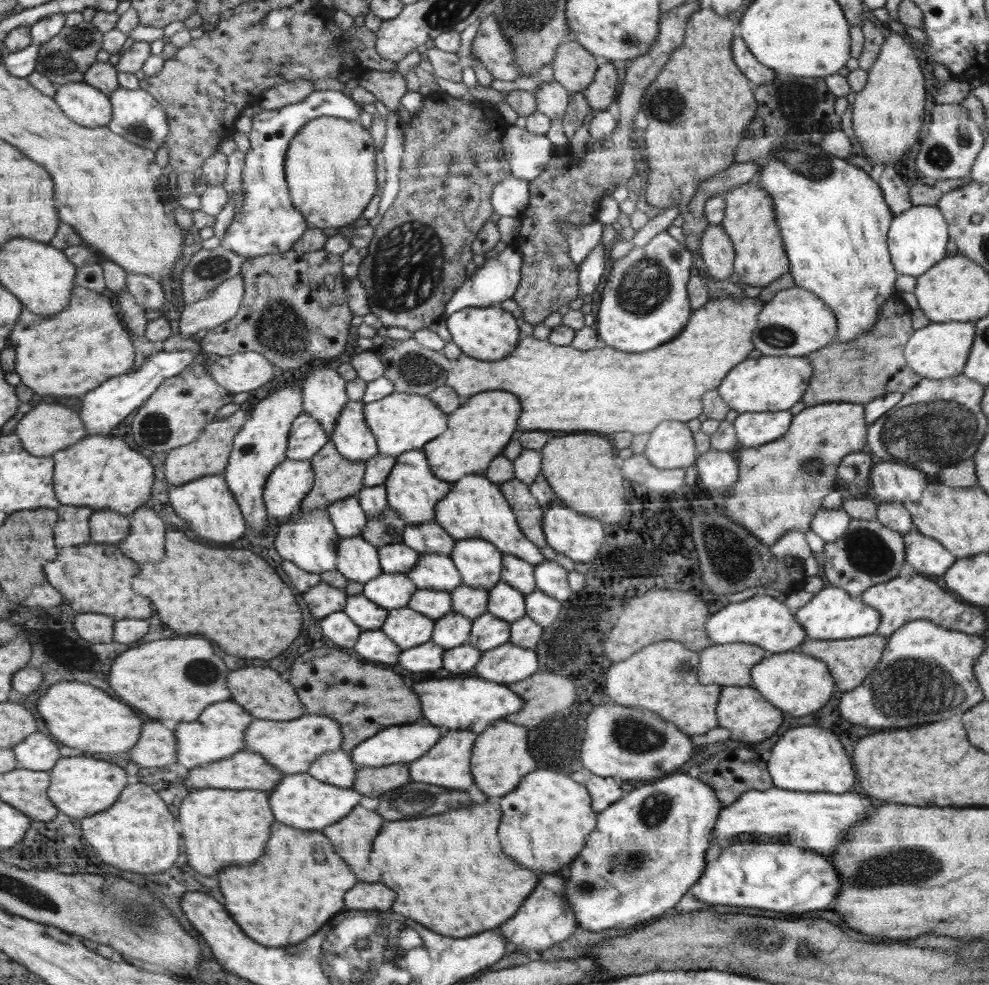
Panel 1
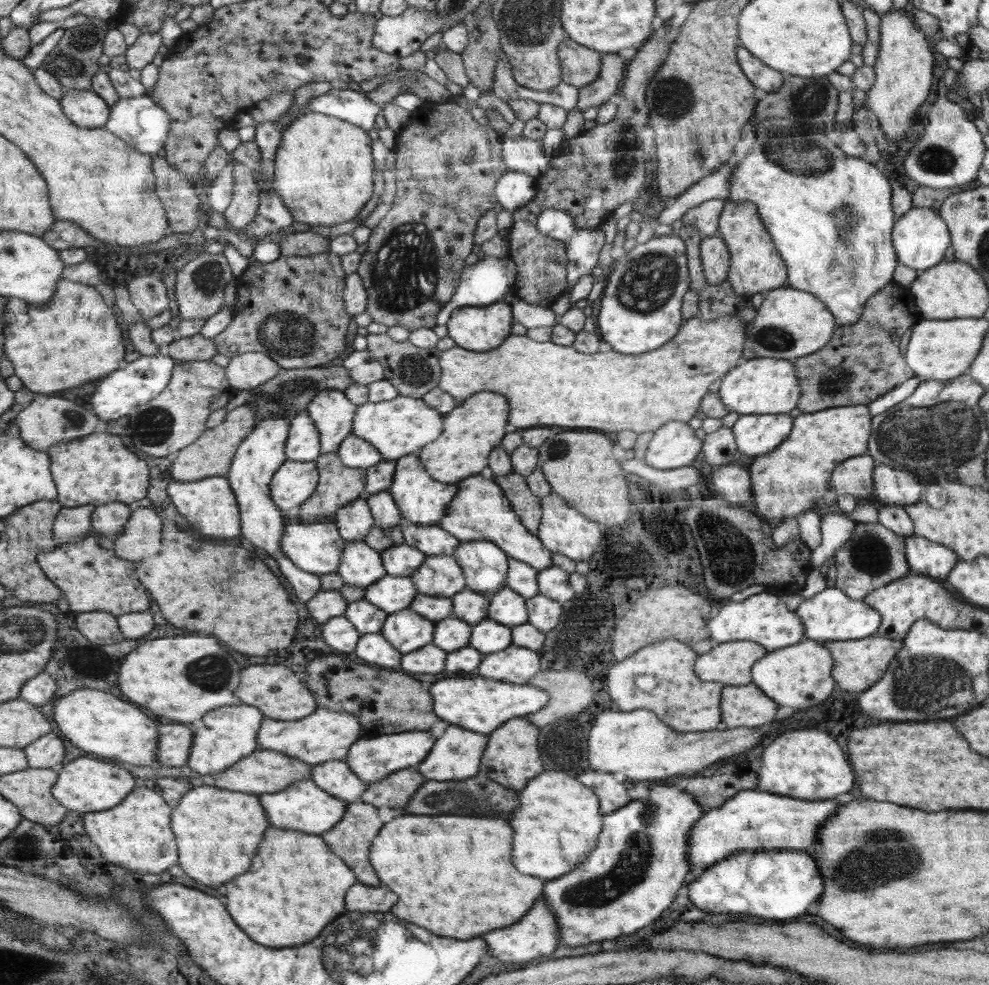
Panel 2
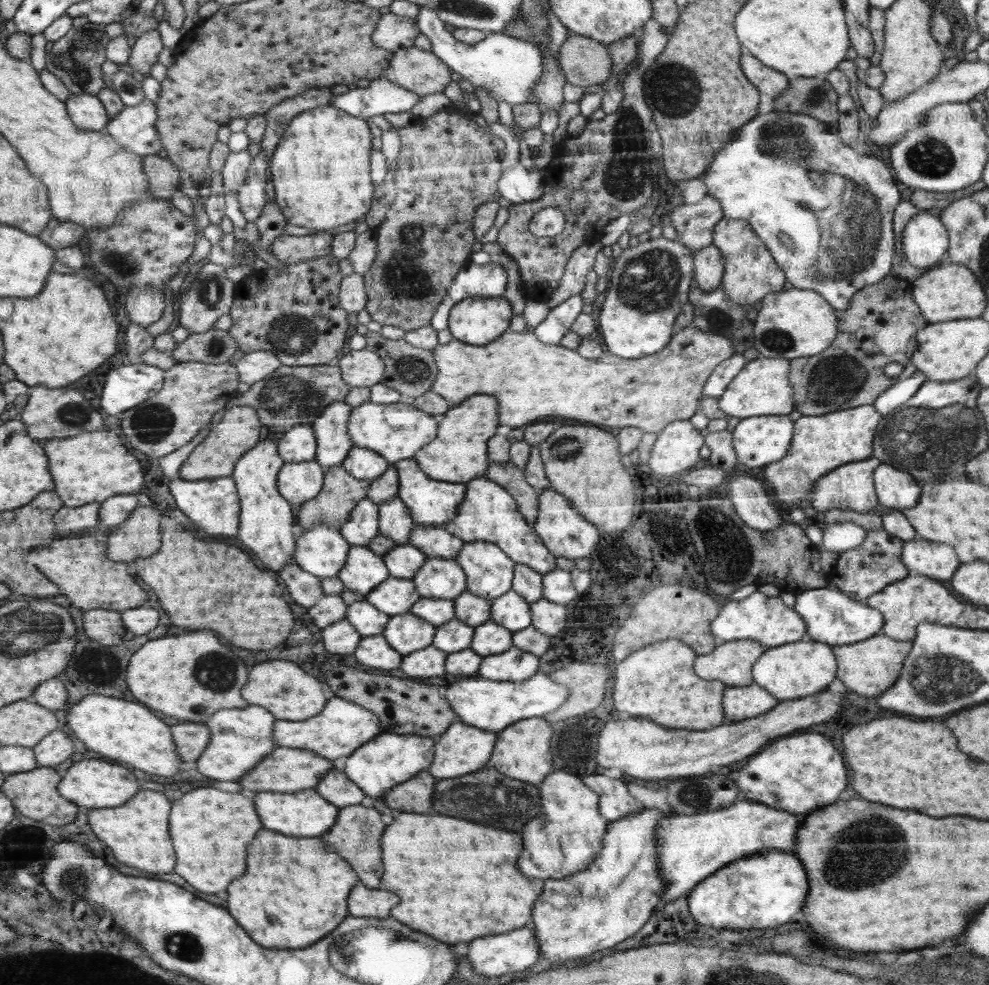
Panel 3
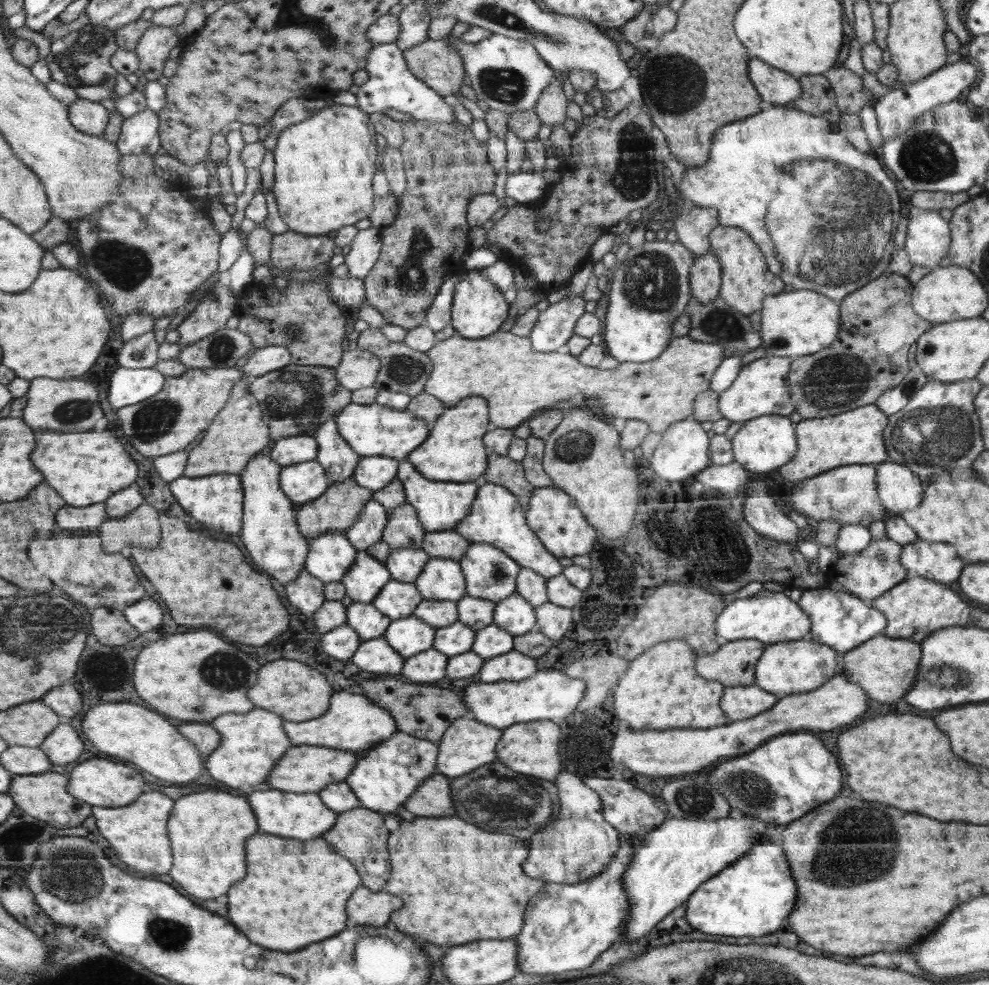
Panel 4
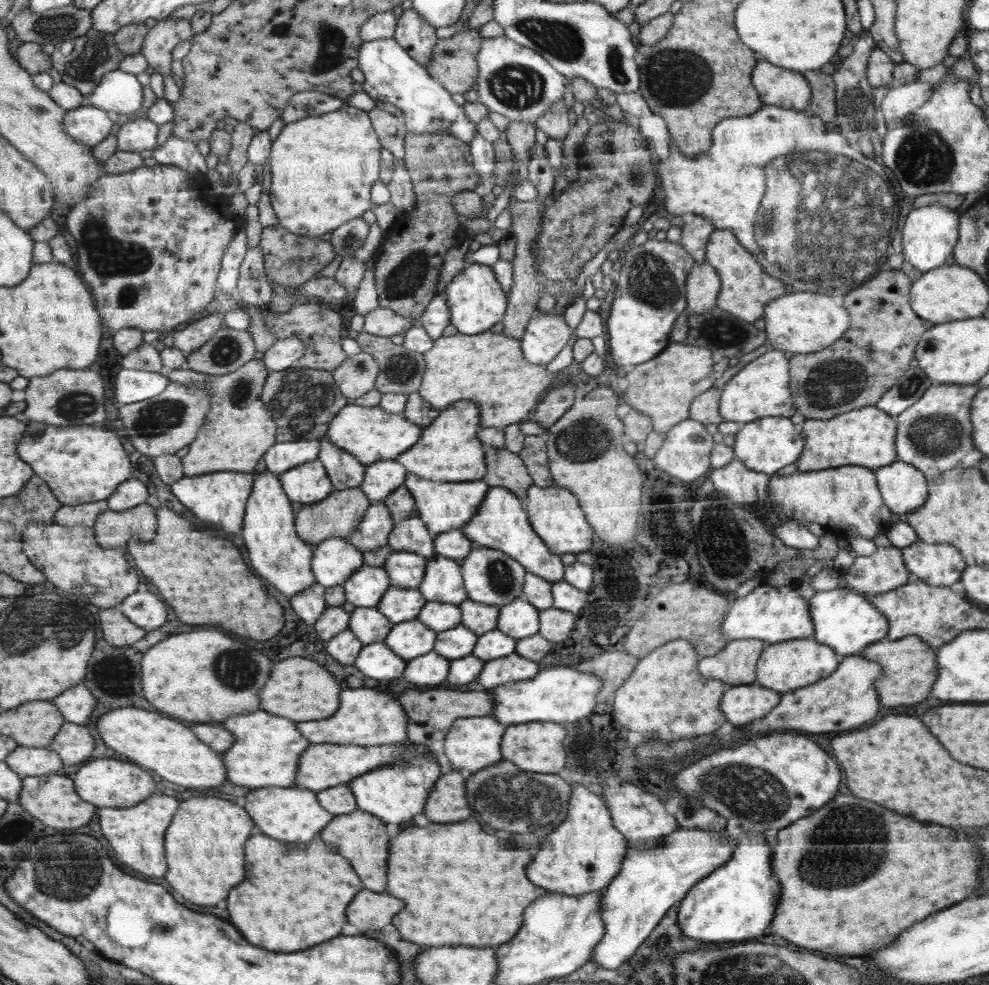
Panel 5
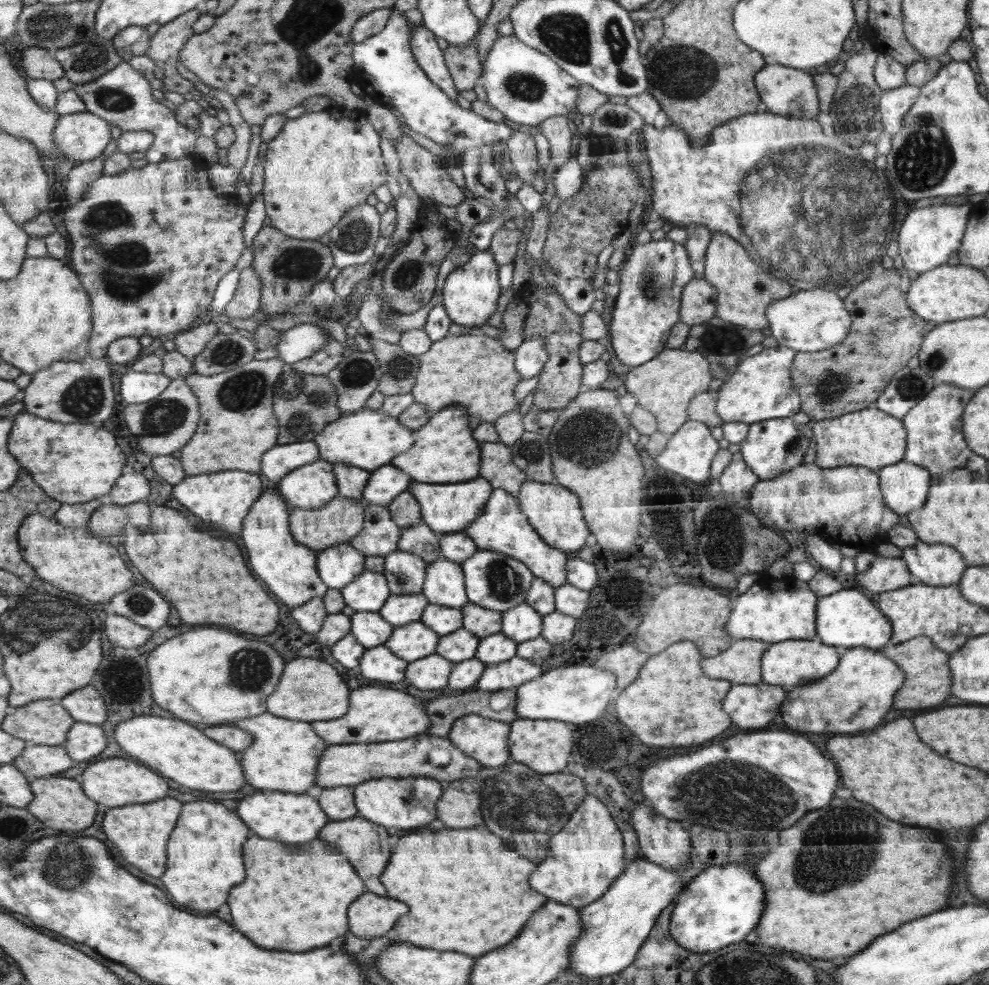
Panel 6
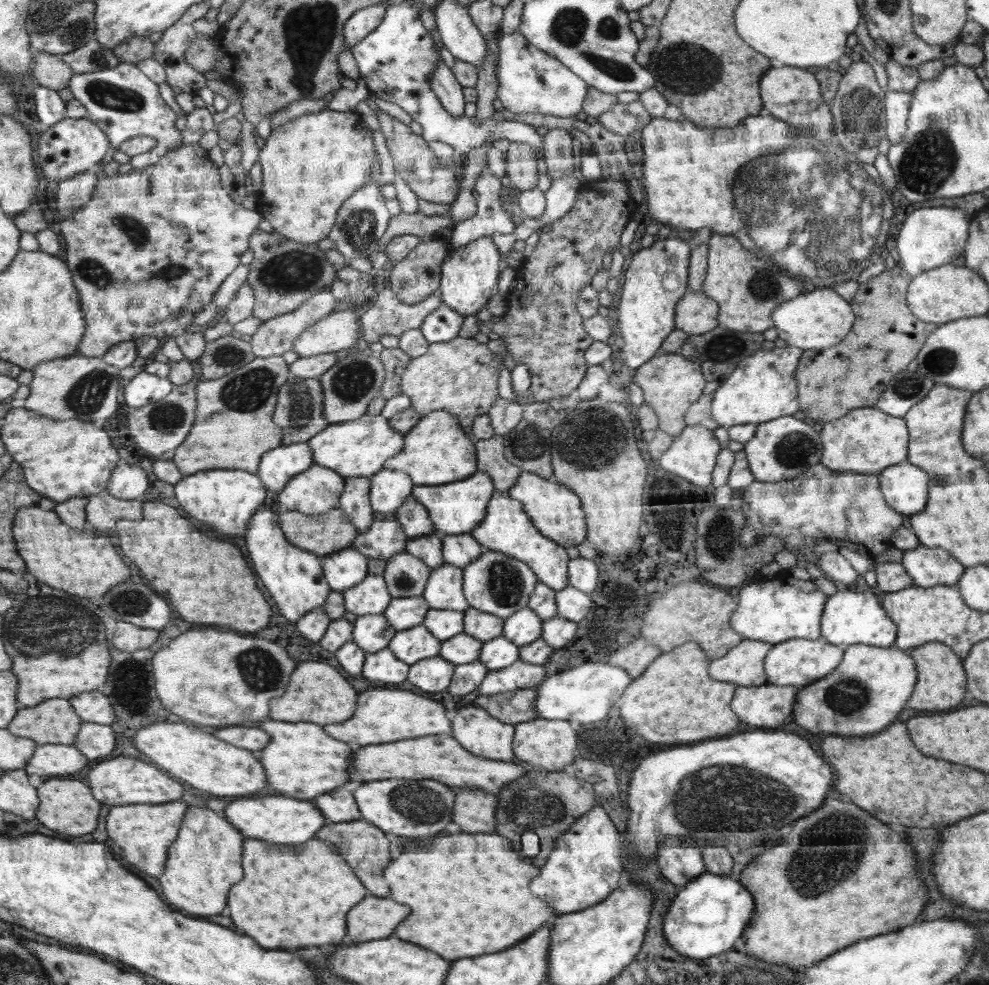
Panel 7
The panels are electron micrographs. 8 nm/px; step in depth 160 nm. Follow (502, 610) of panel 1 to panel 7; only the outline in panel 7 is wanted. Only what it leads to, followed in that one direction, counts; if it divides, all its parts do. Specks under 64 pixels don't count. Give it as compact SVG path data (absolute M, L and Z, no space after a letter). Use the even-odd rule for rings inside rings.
M524 608L505 619L502 636L516 646L526 646L537 641L544 632L544 620L537 611Z

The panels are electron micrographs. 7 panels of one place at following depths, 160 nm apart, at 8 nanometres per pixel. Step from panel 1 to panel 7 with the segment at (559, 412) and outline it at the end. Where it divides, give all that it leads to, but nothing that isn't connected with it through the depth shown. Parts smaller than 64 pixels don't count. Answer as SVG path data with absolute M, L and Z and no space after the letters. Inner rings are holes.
M453 338L448 342L429 343L428 351L414 359L414 366L406 370L401 392L410 397L411 407L421 417L445 410L461 420L468 434L477 418L488 415L499 397L496 396L498 372L500 366L484 344L474 338ZM677 353L657 355L641 368L636 369L635 374L634 383L643 391L643 402L654 409L659 419L659 429L672 436L678 436L685 430L684 414L688 407L698 400L706 384L700 366Z

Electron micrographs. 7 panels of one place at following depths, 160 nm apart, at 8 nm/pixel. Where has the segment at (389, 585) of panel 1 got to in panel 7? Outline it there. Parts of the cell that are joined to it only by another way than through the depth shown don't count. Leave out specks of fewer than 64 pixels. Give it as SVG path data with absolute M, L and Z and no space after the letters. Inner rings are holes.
M422 595L410 598L393 598L384 615L398 631L422 625L431 607Z

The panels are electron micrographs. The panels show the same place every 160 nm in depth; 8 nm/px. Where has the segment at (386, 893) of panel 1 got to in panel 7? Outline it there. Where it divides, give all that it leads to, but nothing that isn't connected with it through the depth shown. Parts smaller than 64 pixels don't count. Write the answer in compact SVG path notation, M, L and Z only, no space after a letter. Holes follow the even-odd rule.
M366 896L362 906L354 906L346 914L346 936L352 943L384 939L384 936L388 938L408 914L408 906L402 906L390 898Z

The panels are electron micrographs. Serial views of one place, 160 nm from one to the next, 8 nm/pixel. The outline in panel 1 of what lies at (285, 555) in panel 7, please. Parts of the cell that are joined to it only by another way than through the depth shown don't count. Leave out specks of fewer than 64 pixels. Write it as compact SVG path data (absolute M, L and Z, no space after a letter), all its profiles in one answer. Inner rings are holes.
M290 382L262 398L250 412L246 430L238 434L238 442L233 442L234 458L230 458L230 470L225 470L225 481L229 490L236 496L246 526L260 532L268 526L266 508L262 502L262 490L266 479L278 464L287 459L286 449L290 429L294 420L304 413L304 395L302 388Z

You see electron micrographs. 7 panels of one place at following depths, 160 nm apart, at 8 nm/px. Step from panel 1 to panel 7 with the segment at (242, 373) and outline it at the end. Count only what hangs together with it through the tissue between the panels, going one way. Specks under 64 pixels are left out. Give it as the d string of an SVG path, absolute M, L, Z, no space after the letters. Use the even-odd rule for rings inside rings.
M352 309L330 313L304 329L294 339L292 351L310 357L349 349L359 337L358 318Z

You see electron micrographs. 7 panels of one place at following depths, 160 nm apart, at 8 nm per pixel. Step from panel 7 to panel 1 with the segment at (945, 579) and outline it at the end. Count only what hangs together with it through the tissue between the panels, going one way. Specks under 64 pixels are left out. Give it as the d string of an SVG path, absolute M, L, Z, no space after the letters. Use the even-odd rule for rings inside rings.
M917 530L904 534L904 541L906 562L913 566L919 574L926 572L926 574L940 576L956 562L956 556L950 554L940 542L918 534Z

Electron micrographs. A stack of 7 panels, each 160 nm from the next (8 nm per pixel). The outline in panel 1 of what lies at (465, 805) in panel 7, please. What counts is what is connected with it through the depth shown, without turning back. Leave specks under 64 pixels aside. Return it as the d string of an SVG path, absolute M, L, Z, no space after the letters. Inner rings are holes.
M408 764L362 767L358 770L352 789L361 795L378 798L393 792L394 789L402 788L410 781L412 779Z

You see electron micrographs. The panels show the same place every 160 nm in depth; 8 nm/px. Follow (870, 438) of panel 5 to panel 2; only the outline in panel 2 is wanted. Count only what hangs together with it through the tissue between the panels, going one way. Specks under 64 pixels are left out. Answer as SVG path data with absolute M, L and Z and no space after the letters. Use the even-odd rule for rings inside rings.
M844 405L817 413L801 413L794 418L794 434L790 442L782 441L772 452L754 457L749 473L752 482L751 508L761 519L779 524L797 518L812 506L818 506L830 489L834 470L849 458L868 452L872 436L872 419L869 405Z

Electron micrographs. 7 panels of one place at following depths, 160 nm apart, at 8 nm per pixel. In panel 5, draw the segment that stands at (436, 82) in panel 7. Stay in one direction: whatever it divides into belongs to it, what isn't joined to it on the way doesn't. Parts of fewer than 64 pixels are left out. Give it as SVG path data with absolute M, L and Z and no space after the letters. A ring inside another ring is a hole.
M410 8L404 11L397 20L396 32L393 37L400 43L409 54L422 66L430 62L434 45L438 40L436 27L430 26L424 18Z

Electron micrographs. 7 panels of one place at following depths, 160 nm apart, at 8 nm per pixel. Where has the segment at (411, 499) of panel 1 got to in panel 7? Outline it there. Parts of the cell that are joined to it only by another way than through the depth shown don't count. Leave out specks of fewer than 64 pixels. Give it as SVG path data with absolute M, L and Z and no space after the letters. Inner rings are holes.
M478 471L462 482L450 482L444 486L420 485L418 490L414 490L413 497L418 502L426 502L433 526L439 534L445 536L469 533L476 529L486 516L488 501L494 492L491 475Z

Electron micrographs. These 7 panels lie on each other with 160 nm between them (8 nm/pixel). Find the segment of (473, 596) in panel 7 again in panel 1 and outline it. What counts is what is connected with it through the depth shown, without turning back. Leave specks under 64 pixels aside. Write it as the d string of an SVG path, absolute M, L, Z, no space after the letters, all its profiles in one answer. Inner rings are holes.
M462 539L456 541L449 557L456 565L462 585L492 589L501 582L505 554L486 539Z

